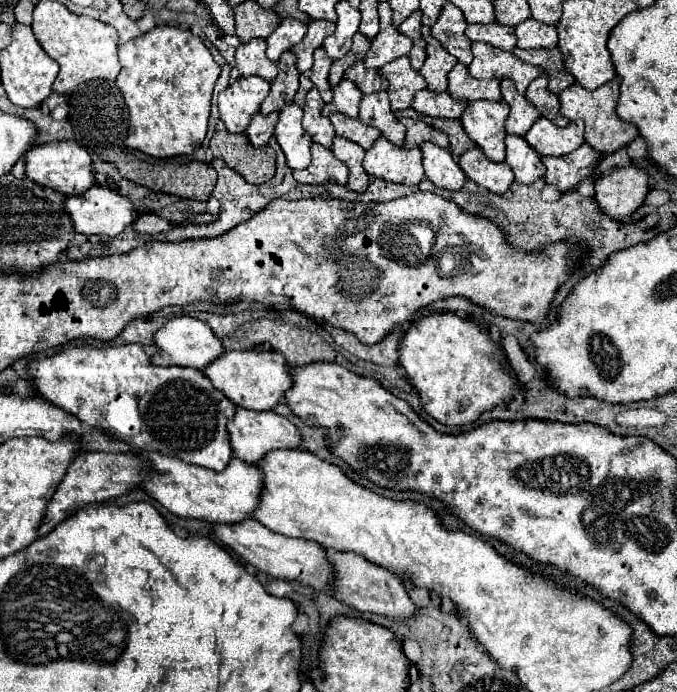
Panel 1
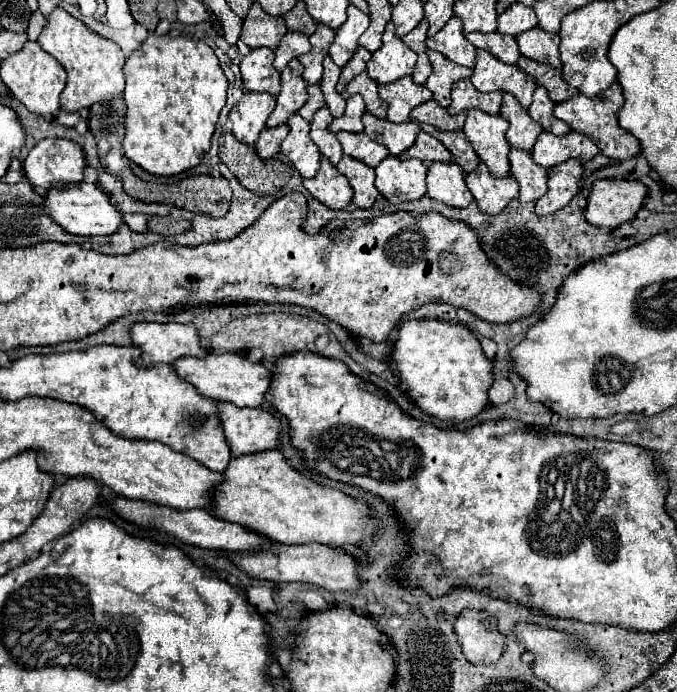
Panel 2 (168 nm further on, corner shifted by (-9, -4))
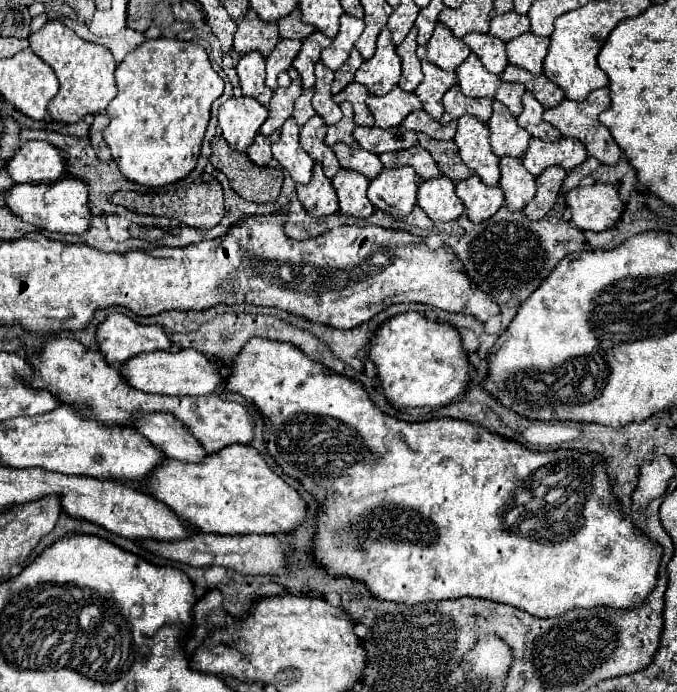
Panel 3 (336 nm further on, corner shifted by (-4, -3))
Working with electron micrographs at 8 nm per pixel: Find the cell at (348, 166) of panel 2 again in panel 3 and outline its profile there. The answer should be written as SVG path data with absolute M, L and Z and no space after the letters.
M340 168L336 172L336 176L332 178L332 184L338 192L338 200L340 200L340 214L346 216L370 216L374 212L374 206L370 204L366 190L370 180L354 170L346 170Z

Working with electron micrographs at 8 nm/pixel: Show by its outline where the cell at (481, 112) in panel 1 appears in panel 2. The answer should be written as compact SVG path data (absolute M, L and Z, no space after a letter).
M471 109L463 125L467 141L473 145L479 159L487 165L489 173L495 177L509 175L509 145L505 141L505 131L507 121L503 121L503 117L487 115L479 109Z

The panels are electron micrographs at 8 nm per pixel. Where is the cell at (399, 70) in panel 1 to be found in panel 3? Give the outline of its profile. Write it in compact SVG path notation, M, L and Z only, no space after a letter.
M394 86L384 96L370 96L366 104L376 118L376 126L380 128L398 126L406 114L422 108L420 98L414 92L404 92L400 86Z

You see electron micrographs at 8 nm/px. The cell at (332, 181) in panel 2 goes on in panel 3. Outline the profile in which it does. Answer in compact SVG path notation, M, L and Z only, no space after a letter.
M316 162L312 170L312 180L308 184L298 184L298 200L312 216L328 216L338 212L338 196L332 182L324 176L322 166Z

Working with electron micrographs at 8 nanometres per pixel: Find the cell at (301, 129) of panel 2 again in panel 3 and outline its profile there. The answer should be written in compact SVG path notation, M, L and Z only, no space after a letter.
M288 118L280 130L280 138L272 144L272 154L280 162L280 166L288 170L288 174L296 184L306 184L312 178L314 160L300 146L298 134L300 126L296 124L294 118Z

